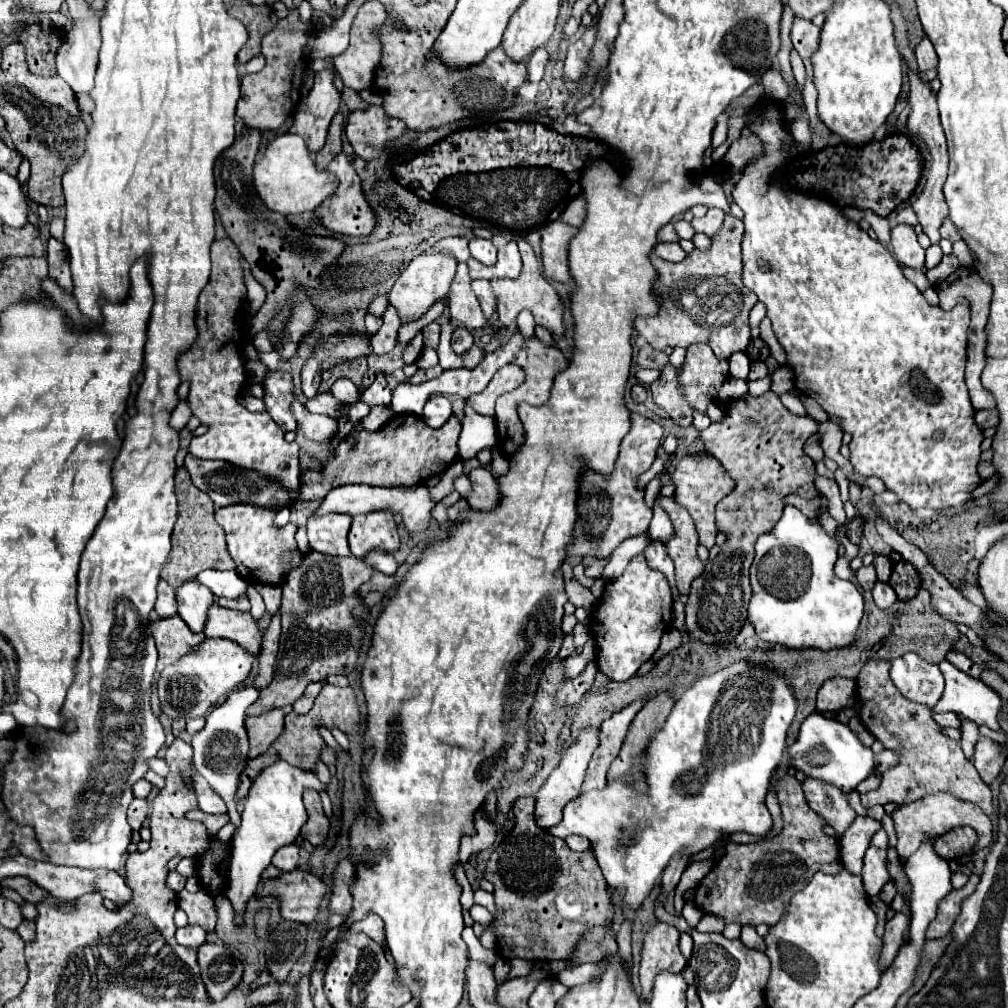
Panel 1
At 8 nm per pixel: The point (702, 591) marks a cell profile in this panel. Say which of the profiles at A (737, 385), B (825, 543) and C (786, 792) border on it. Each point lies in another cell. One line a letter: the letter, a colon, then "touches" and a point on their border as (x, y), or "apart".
A: touches (737, 398)
B: touches (753, 559)
C: apart

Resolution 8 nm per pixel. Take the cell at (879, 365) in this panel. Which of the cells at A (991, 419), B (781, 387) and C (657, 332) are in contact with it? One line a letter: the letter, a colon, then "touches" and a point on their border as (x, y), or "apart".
A: touches (976, 423)
B: touches (792, 373)
C: touches (742, 264)

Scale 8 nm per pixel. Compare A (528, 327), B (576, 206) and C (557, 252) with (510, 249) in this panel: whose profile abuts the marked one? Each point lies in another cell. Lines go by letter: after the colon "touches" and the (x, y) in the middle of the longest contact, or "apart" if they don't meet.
A: apart
B: apart
C: apart

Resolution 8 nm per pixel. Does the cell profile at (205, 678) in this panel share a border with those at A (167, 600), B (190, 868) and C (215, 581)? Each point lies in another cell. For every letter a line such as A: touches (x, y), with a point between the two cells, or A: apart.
A: apart
B: apart
C: apart

